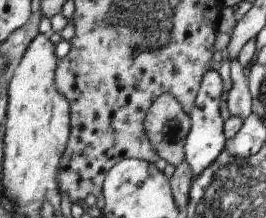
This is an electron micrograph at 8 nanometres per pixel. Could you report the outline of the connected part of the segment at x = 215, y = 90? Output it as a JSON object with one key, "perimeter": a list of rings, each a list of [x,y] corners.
{"perimeter":[[[210,69],[204,77],[199,95],[196,99],[196,106],[191,110],[192,128],[186,139],[186,158],[191,164],[194,177],[204,171],[226,150],[227,137],[224,132],[226,120],[221,115],[221,101],[223,101],[223,77],[218,70]]]}

